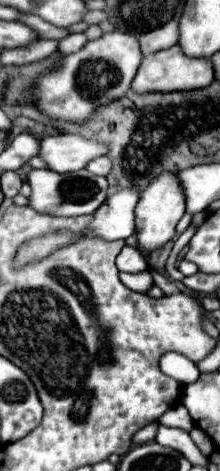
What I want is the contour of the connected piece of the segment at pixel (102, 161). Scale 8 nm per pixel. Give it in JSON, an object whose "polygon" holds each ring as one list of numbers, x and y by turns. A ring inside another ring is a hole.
{"polygon":[[98,156,98,158,90,160,90,164,86,166,86,170,90,170,92,174,100,174,100,176,106,176,110,172,110,168,112,168,112,164,106,156]]}

